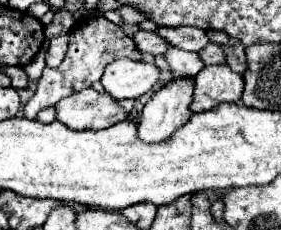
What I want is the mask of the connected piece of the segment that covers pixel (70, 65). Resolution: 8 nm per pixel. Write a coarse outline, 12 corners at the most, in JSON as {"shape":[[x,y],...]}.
{"shape":[[105,17],[81,19],[45,69],[25,119],[91,87],[115,59],[141,59]]}

